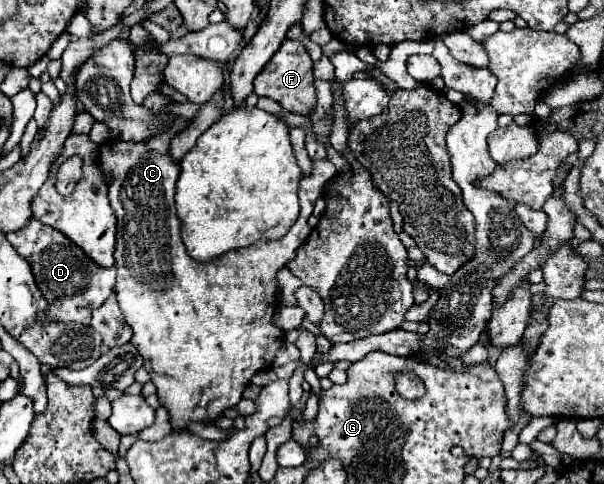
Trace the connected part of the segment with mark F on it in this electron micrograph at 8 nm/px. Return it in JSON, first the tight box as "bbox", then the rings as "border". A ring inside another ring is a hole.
{"bbox":[254,39,316,115],"border":[[[285,39],[280,49],[274,53],[274,57],[268,61],[268,65],[262,69],[262,73],[254,81],[254,93],[272,97],[286,109],[288,113],[306,115],[310,113],[312,105],[316,103],[316,93],[312,85],[312,59],[306,51],[306,47],[300,41]]]}

